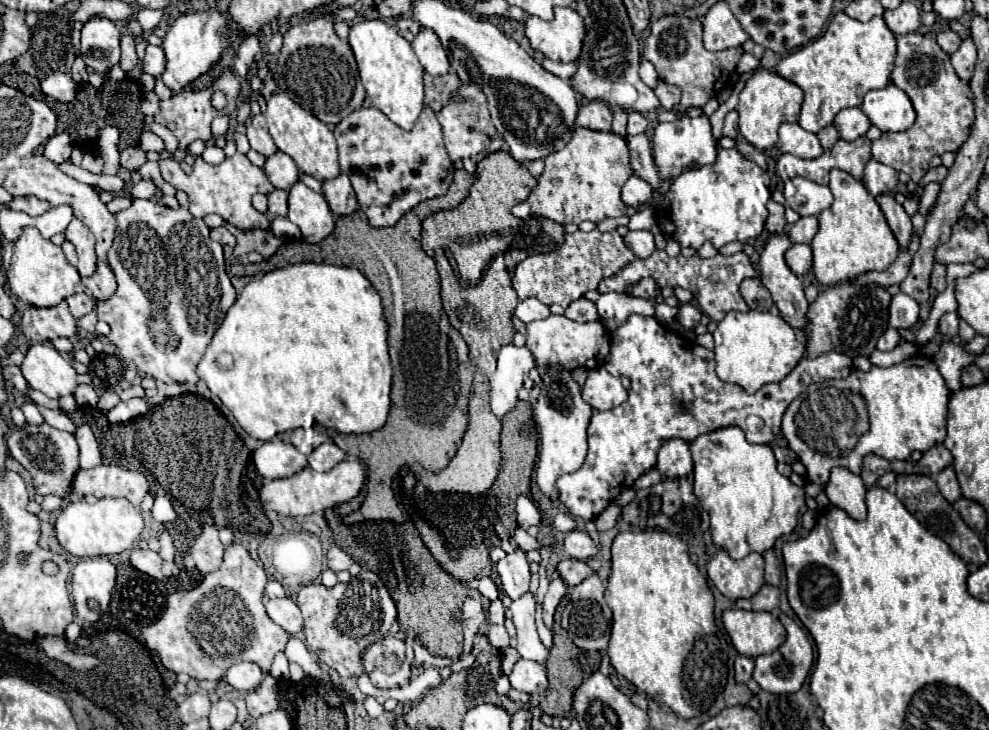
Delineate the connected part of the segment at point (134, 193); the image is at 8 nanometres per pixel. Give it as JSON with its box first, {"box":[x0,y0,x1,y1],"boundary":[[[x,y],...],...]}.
{"box":[129,181,159,199],"boundary":[[[139,181],[137,185],[131,185],[129,187],[129,195],[135,199],[135,197],[141,197],[141,199],[151,199],[159,193],[159,187],[153,183],[153,181]]]}

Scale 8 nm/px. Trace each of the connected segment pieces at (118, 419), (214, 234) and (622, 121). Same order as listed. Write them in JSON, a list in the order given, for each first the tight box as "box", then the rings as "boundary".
[{"box":[107,399,149,423],"boundary":[[[129,399],[125,403],[119,403],[107,413],[109,423],[127,423],[139,415],[145,415],[149,411],[147,399]]]},{"box":[211,227,235,247],"boundary":[[[215,227],[211,229],[211,239],[221,243],[221,245],[229,245],[229,247],[235,247],[235,237],[225,229],[225,227]]]},{"box":[613,107,627,137],"boundary":[[[617,107],[615,115],[613,115],[613,133],[625,137],[625,125],[627,125],[627,111]]]}]

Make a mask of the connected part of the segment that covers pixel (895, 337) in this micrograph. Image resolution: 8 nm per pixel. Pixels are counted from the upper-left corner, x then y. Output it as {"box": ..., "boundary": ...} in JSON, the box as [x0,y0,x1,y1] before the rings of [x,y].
{"box":[877,327,899,351],"boundary":[[[889,327],[881,337],[879,337],[879,341],[877,341],[877,349],[879,351],[891,351],[891,349],[895,349],[895,345],[899,343],[899,333],[897,333],[897,329],[893,329],[893,327]]]}

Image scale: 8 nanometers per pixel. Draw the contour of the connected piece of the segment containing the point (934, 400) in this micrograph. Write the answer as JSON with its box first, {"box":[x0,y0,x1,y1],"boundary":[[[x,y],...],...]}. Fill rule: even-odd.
{"box":[781,355,951,485],"boundary":[[[925,355],[911,357],[911,359],[891,365],[891,367],[871,365],[869,371],[857,369],[847,379],[837,383],[837,387],[851,389],[853,393],[857,391],[857,395],[861,395],[865,399],[869,425],[871,425],[869,431],[857,441],[857,445],[848,455],[833,459],[829,455],[809,449],[809,445],[797,435],[797,427],[795,427],[795,415],[799,411],[801,401],[793,401],[783,417],[783,427],[781,427],[783,435],[787,437],[789,447],[799,455],[801,463],[807,467],[807,477],[811,483],[825,485],[829,481],[831,469],[836,466],[845,467],[849,471],[853,471],[855,475],[859,475],[863,457],[869,453],[875,453],[889,461],[909,459],[909,455],[913,451],[925,453],[933,445],[943,443],[943,439],[947,435],[947,399],[949,399],[951,391],[947,389],[945,379],[939,373],[933,359],[929,359]]]}

